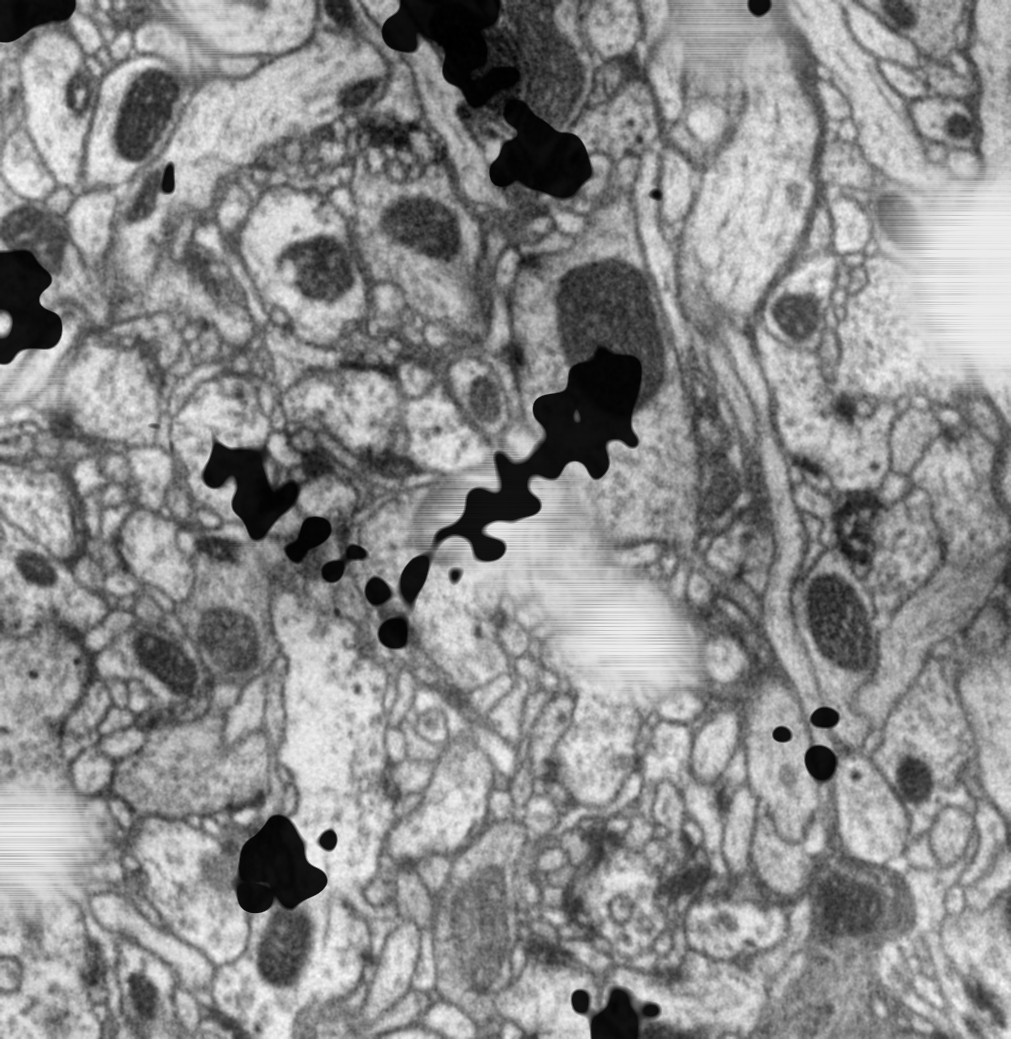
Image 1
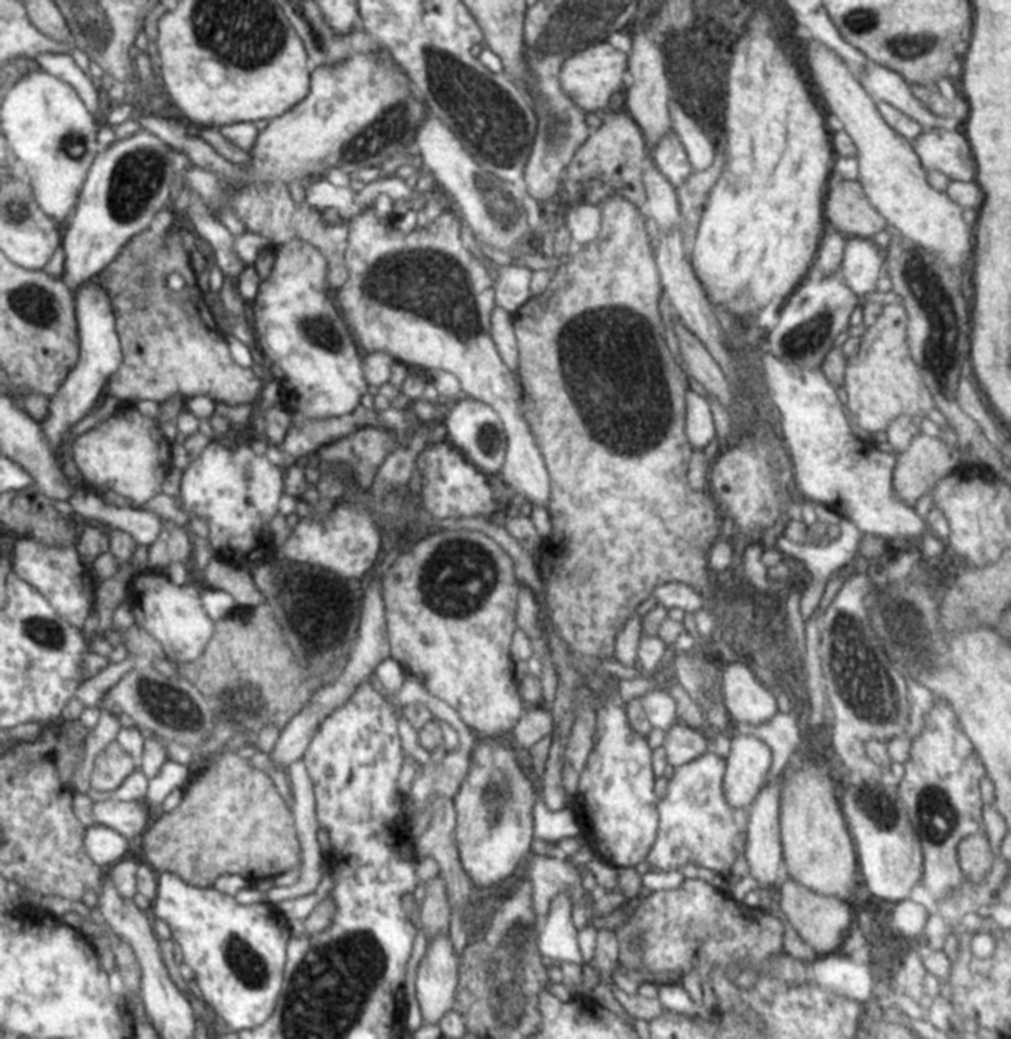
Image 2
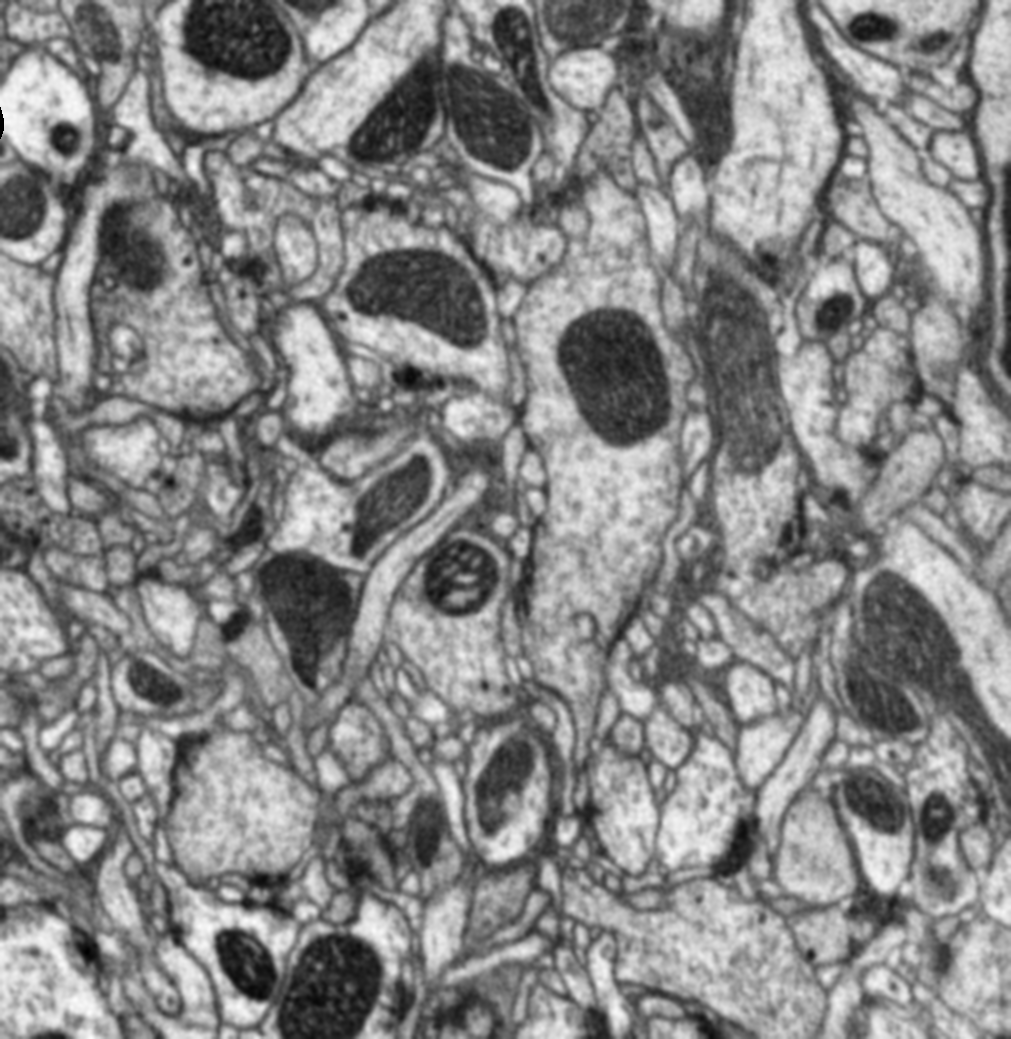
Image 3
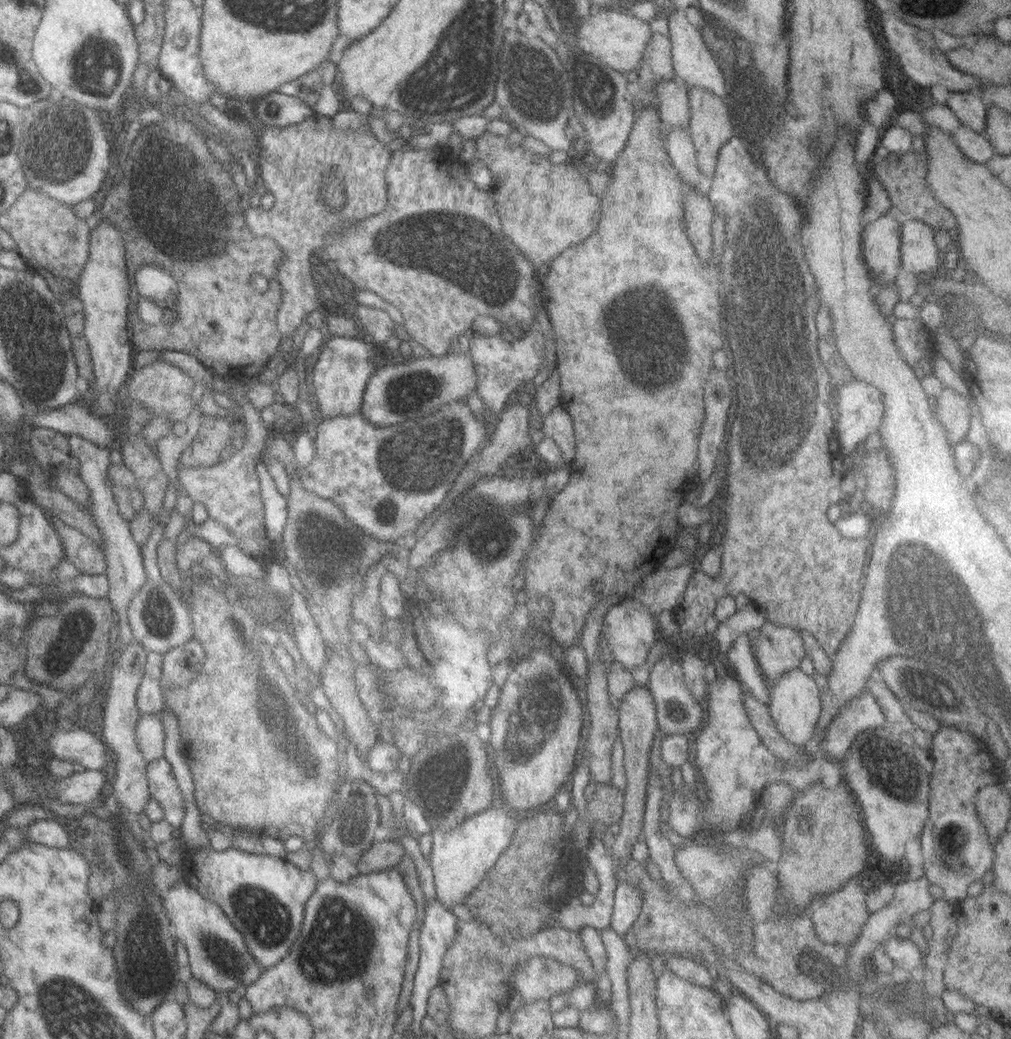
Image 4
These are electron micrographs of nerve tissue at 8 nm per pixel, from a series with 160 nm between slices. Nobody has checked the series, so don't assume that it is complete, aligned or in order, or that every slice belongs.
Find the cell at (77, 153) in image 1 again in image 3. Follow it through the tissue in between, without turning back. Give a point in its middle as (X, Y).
(42, 109)

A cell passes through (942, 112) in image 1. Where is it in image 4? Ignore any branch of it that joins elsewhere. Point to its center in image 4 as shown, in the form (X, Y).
(1008, 135)

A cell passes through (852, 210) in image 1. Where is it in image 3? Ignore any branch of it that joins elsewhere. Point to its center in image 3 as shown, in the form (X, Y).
(874, 266)

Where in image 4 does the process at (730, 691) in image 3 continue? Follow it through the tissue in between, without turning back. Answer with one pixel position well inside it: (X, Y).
(779, 650)

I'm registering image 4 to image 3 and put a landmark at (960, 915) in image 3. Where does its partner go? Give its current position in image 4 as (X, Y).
(973, 892)

